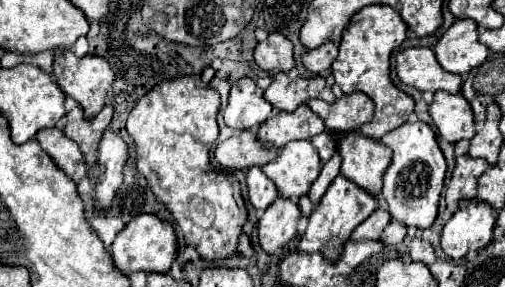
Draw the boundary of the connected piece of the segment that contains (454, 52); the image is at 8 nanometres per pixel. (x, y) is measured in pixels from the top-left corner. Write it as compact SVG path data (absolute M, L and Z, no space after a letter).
M459 19L455 21L437 41L435 55L439 65L445 71L463 75L469 73L473 67L479 67L485 59L489 49L479 43L477 23L473 19Z

